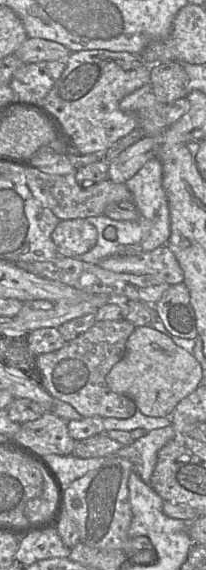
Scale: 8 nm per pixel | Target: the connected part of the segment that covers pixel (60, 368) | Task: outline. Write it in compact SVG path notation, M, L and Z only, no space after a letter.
M121 318L98 321L59 350L37 356L41 385L56 399L70 404L82 417L99 416L127 419L135 414L135 402L113 392L106 384L106 375L123 357L126 343L135 326Z

